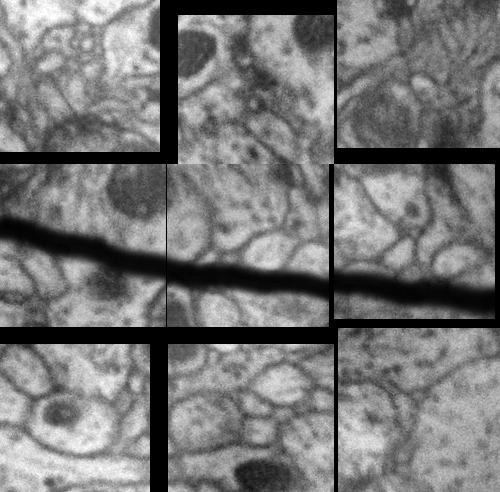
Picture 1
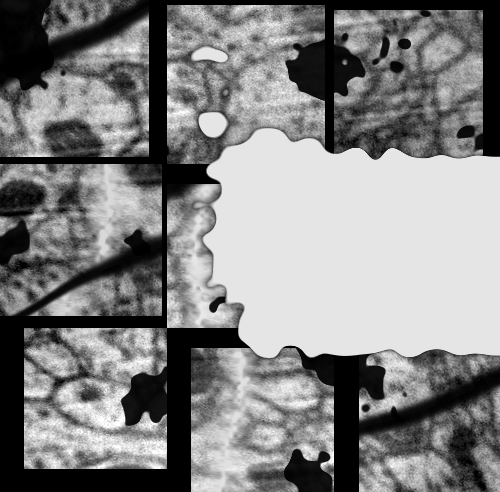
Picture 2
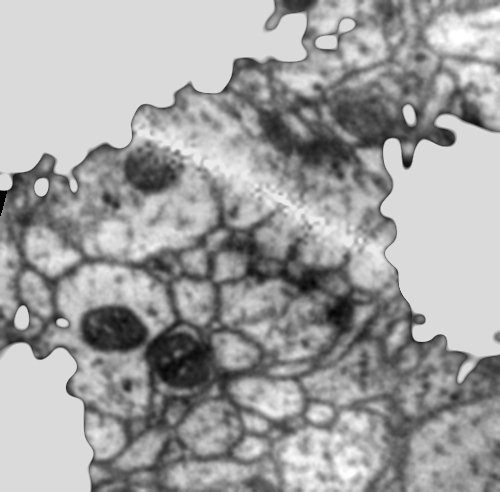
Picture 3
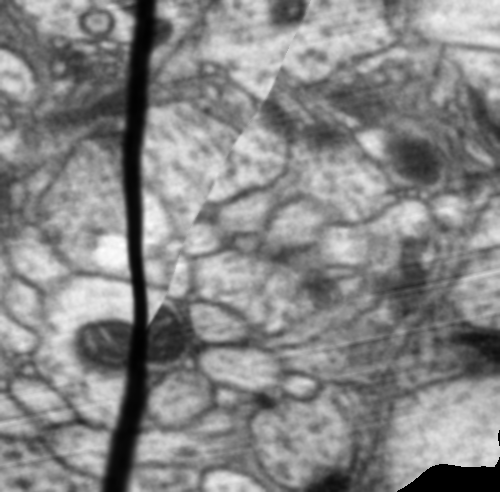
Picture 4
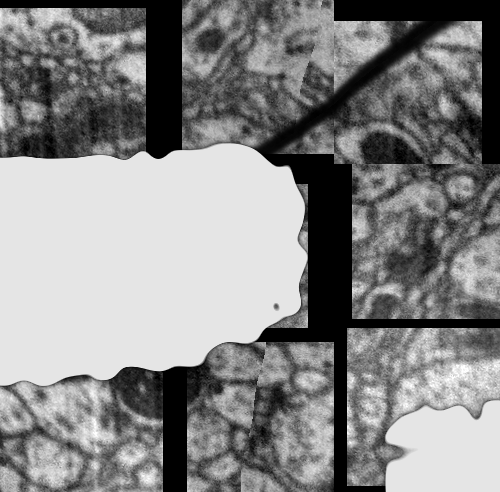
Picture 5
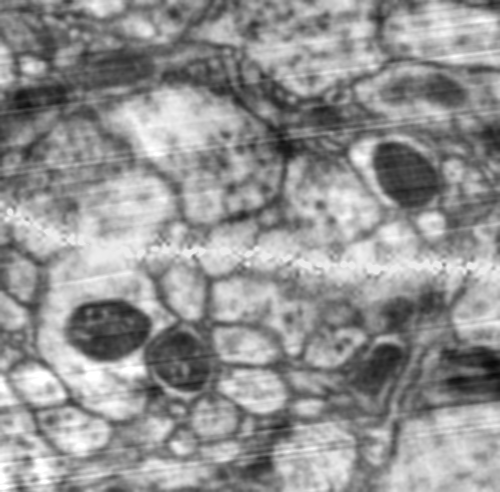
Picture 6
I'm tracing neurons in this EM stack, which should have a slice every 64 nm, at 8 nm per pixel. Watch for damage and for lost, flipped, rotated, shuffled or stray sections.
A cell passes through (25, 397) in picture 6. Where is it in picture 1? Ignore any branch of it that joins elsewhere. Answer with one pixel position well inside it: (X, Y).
(21, 363)

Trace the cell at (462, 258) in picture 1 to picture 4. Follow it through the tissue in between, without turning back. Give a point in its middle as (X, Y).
(451, 209)

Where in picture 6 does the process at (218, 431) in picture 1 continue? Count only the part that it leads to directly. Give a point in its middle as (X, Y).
(211, 417)

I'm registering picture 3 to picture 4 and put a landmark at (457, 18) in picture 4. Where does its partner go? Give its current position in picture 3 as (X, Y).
(453, 33)

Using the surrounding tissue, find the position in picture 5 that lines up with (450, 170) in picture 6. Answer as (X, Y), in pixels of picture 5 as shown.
(440, 162)

